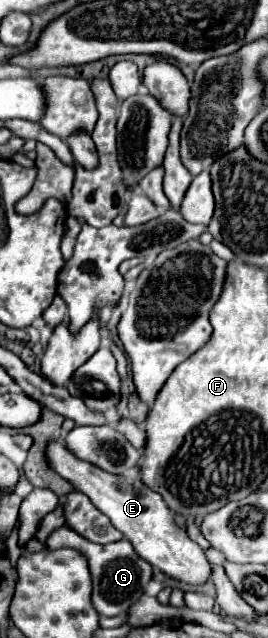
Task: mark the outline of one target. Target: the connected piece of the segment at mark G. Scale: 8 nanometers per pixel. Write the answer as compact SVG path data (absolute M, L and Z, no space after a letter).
M64 525L64 527L60 527L58 531L52 533L52 537L48 539L46 545L48 545L50 551L78 549L82 555L86 555L90 575L92 575L92 603L94 603L94 609L100 615L106 615L106 617L116 617L116 615L124 613L132 605L132 599L140 599L140 595L144 591L144 585L152 577L150 563L146 563L144 559L140 559L136 555L136 551L134 551L134 547L128 539L98 545L98 543L92 543L92 541L84 539L82 535L74 533L72 529L68 529Z

